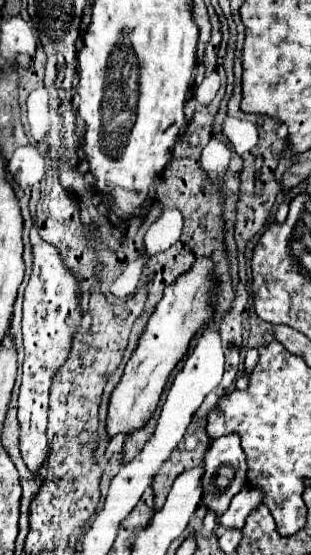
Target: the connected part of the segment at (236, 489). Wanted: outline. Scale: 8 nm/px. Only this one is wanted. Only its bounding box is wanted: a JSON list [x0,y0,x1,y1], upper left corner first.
[201,434,247,518]

